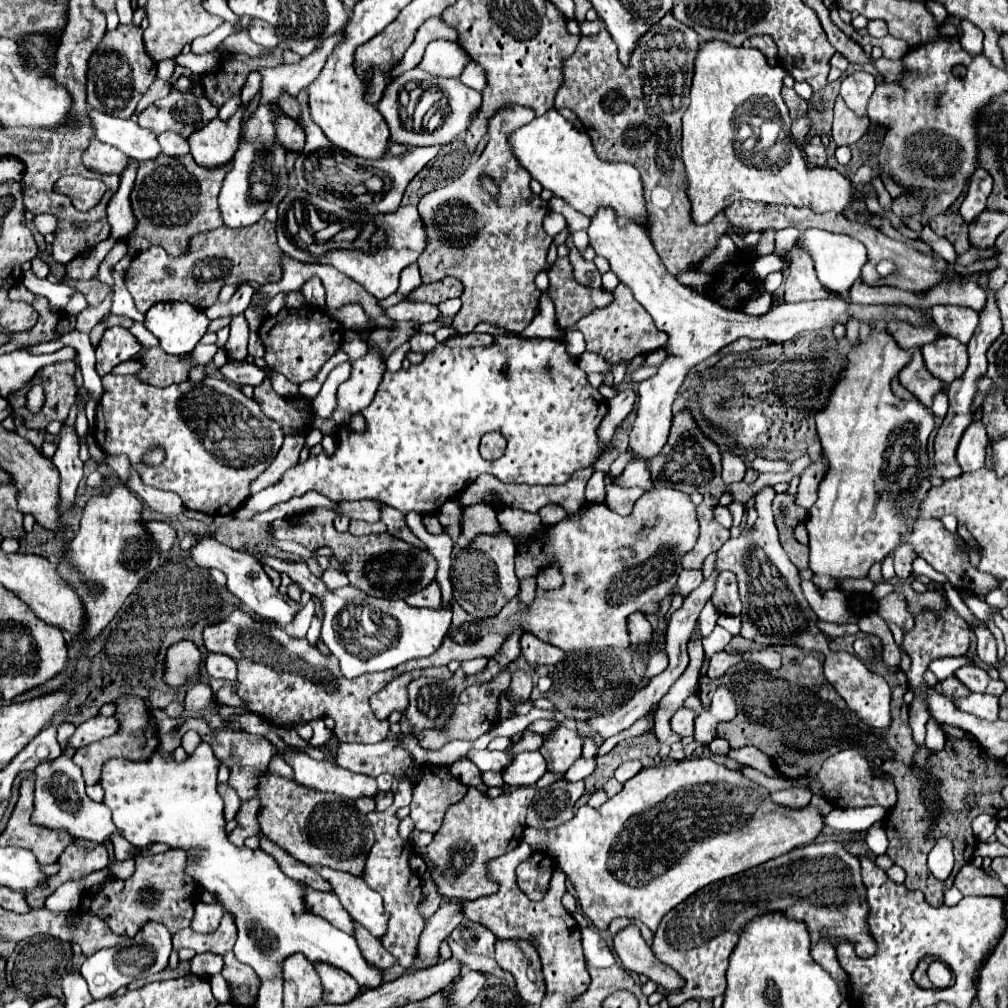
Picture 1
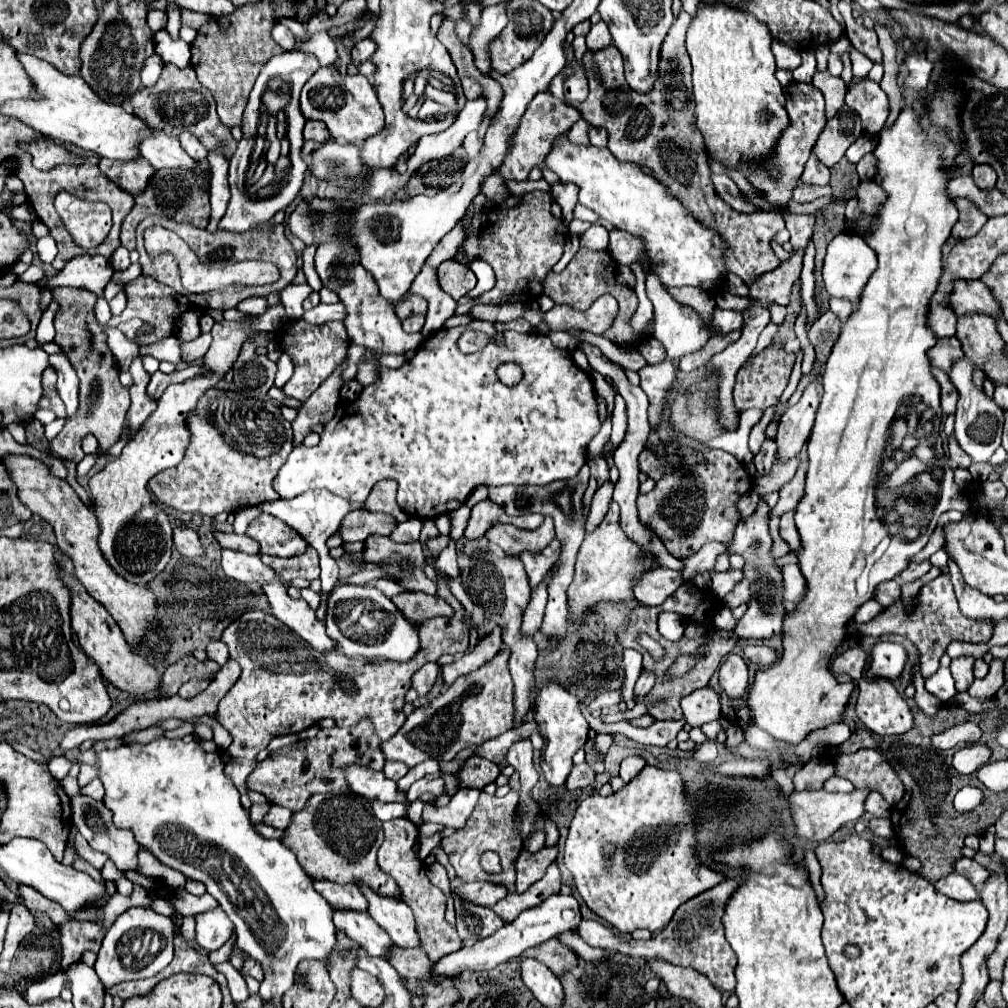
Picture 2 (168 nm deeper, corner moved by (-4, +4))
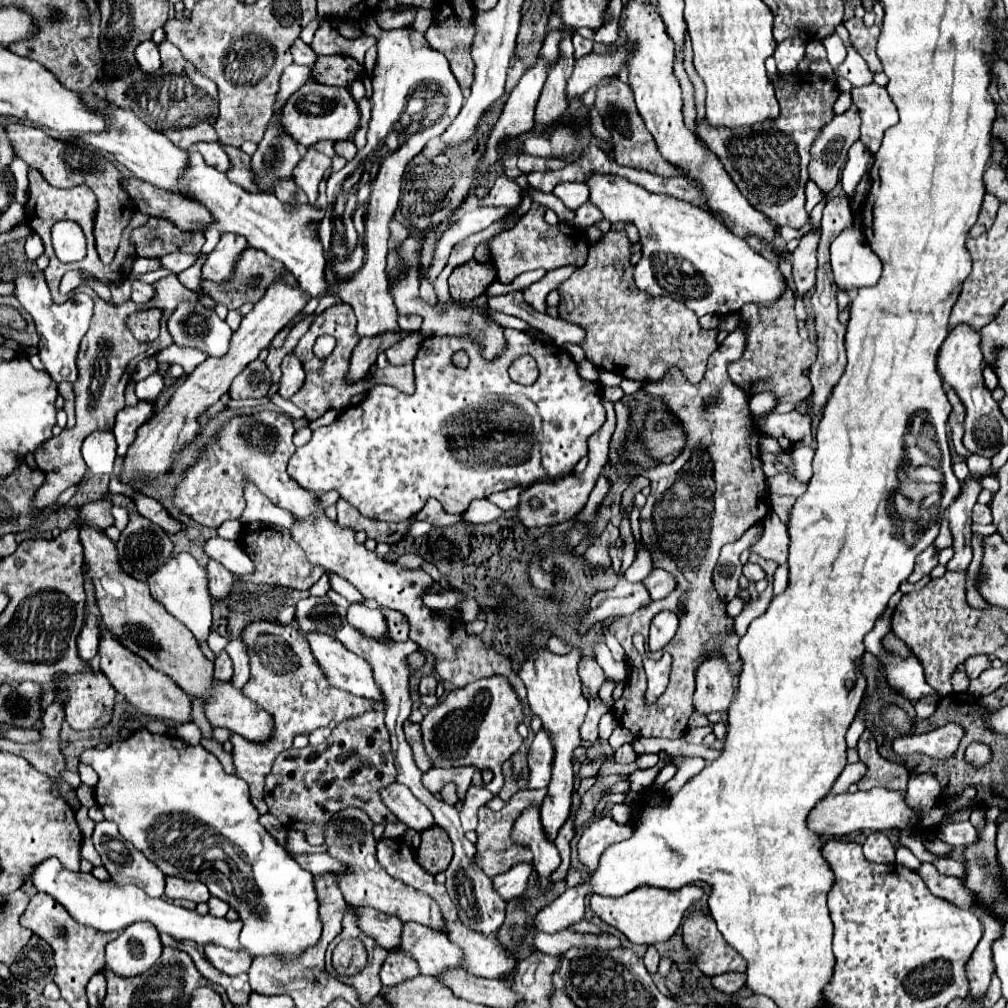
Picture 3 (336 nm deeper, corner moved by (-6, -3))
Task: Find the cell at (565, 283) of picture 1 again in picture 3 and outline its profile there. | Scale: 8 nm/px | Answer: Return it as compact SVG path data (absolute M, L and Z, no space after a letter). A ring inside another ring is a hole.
M607 232L605 238L599 242L599 246L589 248L587 262L577 268L569 280L559 284L557 292L561 296L559 302L559 316L567 322L579 324L585 328L585 338L581 348L595 366L609 370L613 374L623 374L623 378L639 380L639 382L651 382L663 378L669 366L679 366L689 382L699 382L705 374L707 358L719 348L717 336L719 330L705 330L699 326L699 316L691 312L681 300L673 298L655 298L647 296L645 292L639 292L633 282L633 266L629 262L629 248L631 242L625 232Z

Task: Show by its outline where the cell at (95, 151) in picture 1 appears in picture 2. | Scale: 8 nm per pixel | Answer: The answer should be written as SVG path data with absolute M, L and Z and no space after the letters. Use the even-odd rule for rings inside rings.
M101 159L99 169L109 181L117 183L121 189L125 189L131 195L141 193L141 189L149 185L149 177L153 177L155 173L155 169L145 159L137 159L137 161Z

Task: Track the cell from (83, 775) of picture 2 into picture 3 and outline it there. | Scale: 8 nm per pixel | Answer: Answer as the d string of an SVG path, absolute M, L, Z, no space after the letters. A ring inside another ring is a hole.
M81 784L81 786L77 788L77 798L79 798L79 802L81 802L83 806L87 806L87 808L91 808L91 806L95 804L95 792L93 792L93 788L89 788L89 786L85 786L85 784Z

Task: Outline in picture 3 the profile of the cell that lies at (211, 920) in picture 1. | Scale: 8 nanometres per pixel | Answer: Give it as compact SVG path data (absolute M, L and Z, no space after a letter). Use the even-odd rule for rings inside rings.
M203 944L207 960L221 972L229 976L247 974L251 966L251 956L245 950L229 950L219 944Z

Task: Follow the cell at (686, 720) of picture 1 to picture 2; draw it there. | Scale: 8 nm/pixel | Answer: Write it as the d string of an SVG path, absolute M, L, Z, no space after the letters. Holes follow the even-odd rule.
M705 685L697 691L693 691L691 695L681 699L681 709L683 709L683 717L691 727L701 727L703 723L709 723L713 719L721 717L721 701L719 701L719 693Z

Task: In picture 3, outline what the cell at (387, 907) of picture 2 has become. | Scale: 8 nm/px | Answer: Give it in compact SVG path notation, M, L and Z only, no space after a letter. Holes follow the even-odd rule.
M405 922L401 930L401 950L411 954L421 974L435 976L445 968L459 966L461 952L455 944L447 940L441 930L425 928L417 922Z

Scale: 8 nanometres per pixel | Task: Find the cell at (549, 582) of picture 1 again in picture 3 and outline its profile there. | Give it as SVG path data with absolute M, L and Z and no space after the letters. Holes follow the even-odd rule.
M603 398L603 408L607 412L607 422L603 424L603 428L599 432L595 432L591 438L589 438L588 446L588 459L589 464L585 468L585 472L581 474L571 474L567 476L567 480L557 480L557 482L539 482L539 484L533 484L529 486L527 490L521 492L519 496L519 506L517 506L517 520L521 524L525 524L527 528L529 526L541 526L541 524L563 524L563 522L569 522L573 520L579 510L587 504L587 498L589 498L589 492L591 488L595 486L603 466L607 464L607 448L609 448L609 440L611 440L611 434L615 430L615 412L613 412L613 404L609 400Z

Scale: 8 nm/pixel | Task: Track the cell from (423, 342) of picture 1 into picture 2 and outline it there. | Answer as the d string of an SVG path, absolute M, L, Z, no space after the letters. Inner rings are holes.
M409 315L405 321L403 321L403 329L407 333L417 333L423 329L423 323L425 323L425 315Z

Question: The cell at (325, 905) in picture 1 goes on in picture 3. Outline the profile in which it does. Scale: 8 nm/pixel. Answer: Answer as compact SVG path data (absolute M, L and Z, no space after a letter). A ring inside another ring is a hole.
M399 948L387 952L387 958L381 964L381 972L379 972L381 982L385 986L395 986L403 982L405 978L413 978L417 974L419 974L419 966L415 964L415 960Z

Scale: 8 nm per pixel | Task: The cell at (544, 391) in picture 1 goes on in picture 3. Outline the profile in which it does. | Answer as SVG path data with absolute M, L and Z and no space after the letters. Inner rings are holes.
M505 328L503 334L505 334L507 346L505 346L505 350L503 350L501 354L497 354L491 362L483 358L481 346L479 346L475 340L471 340L469 336L429 336L429 338L425 338L423 344L421 344L421 348L419 348L419 352L417 352L417 356L415 356L415 362L413 362L413 366L415 366L415 392L413 392L413 394L403 394L403 392L399 392L397 388L393 388L393 386L389 386L389 384L377 384L377 386L373 386L373 388L365 394L365 400L363 400L363 402L345 408L345 410L341 412L341 416L337 416L337 420L335 420L333 424L321 426L321 428L313 430L311 440L309 440L305 446L297 448L295 454L291 456L289 466L287 466L289 476L291 476L301 488L305 488L307 492L337 490L339 496L341 496L343 500L347 500L349 504L353 504L363 516L367 516L367 518L377 518L377 520L389 520L389 522L403 522L403 520L407 520L407 518L411 518L411 516L415 516L415 514L425 506L425 502L427 502L429 498L437 498L437 500L443 504L445 512L449 512L449 514L463 514L463 512L469 508L469 504L471 504L473 500L487 498L487 496L493 494L493 492L509 490L509 488L515 488L515 486L531 486L531 484L535 484L535 482L545 480L545 478L547 478L547 480L561 480L561 478L569 476L569 474L573 472L575 464L587 454L587 438L589 438L593 432L597 432L597 430L603 426L603 422L605 422L605 410L603 410L603 406L601 406L601 392L599 392L599 386L593 384L593 382L583 380L583 378L577 374L577 364L573 362L573 358L569 356L569 352L563 352L565 348L561 348L561 346L557 346L557 344L553 344L553 342L535 340L535 338L527 336L525 332L511 330L511 328ZM461 348L467 350L467 354L469 354L469 358L471 358L471 362L469 362L467 368L457 368L457 366L453 364L453 354L455 354L457 350L461 350ZM519 354L531 354L531 356L537 360L539 378L537 378L535 384L531 384L531 386L521 386L521 384L513 382L513 380L509 378L509 374L507 374L507 360L515 360ZM517 396L525 396L525 398L537 408L537 414L539 414L539 418L541 418L541 428L537 428L537 432L535 432L535 428L533 428L533 422L531 422L533 416L531 416L531 414L519 412L519 410L507 410L507 406L505 406L507 402L509 402L509 404L515 402L513 406L517 406ZM453 416L459 416L459 424L455 424L455 428L451 428L451 436L449 436L447 430L445 430L445 424L447 424L447 420L451 420ZM513 434L531 434L527 440L533 440L535 446L533 446L533 444L519 444L519 442L517 442L517 444L511 444L511 436L513 436Z

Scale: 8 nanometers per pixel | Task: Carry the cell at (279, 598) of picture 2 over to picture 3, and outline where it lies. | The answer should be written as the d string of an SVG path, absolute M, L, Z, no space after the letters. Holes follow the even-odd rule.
M311 630L311 632L303 632L303 636L307 638L307 642L309 642L309 646L311 646L311 652L313 652L315 660L319 662L319 666L321 666L321 670L323 670L323 674L325 674L325 678L327 678L327 682L329 682L331 686L335 686L335 688L339 688L339 690L347 690L347 692L351 692L351 694L355 694L355 696L371 698L371 700L375 700L377 704L385 706L385 704L383 704L383 696L381 696L381 692L379 692L379 686L375 684L375 680L373 680L373 676L371 676L371 666L369 666L363 658L355 656L353 652L349 652L339 640L335 640L335 638L329 636L329 634L321 634L321 632L317 632L317 630Z

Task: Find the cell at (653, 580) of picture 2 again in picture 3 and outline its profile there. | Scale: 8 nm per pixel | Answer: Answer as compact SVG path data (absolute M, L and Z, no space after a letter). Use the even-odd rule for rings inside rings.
M610 548L609 555L612 560L612 568L619 578L617 586L607 592L599 592L593 596L589 604L589 616L579 624L579 634L585 634L591 624L603 622L605 618L611 616L629 616L637 612L639 608L649 606L653 600L649 596L649 590L641 582L629 582L623 572L621 572L620 551L616 548Z

